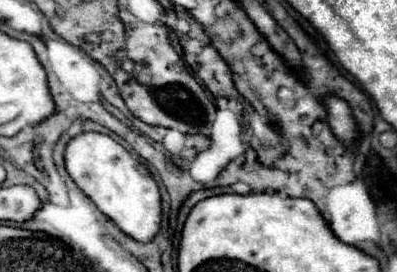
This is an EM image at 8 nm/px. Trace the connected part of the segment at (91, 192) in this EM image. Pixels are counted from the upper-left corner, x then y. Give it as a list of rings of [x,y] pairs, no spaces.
[[[81,133],[65,151],[65,167],[79,189],[115,225],[139,243],[149,243],[161,229],[161,193],[149,169],[109,135]]]

